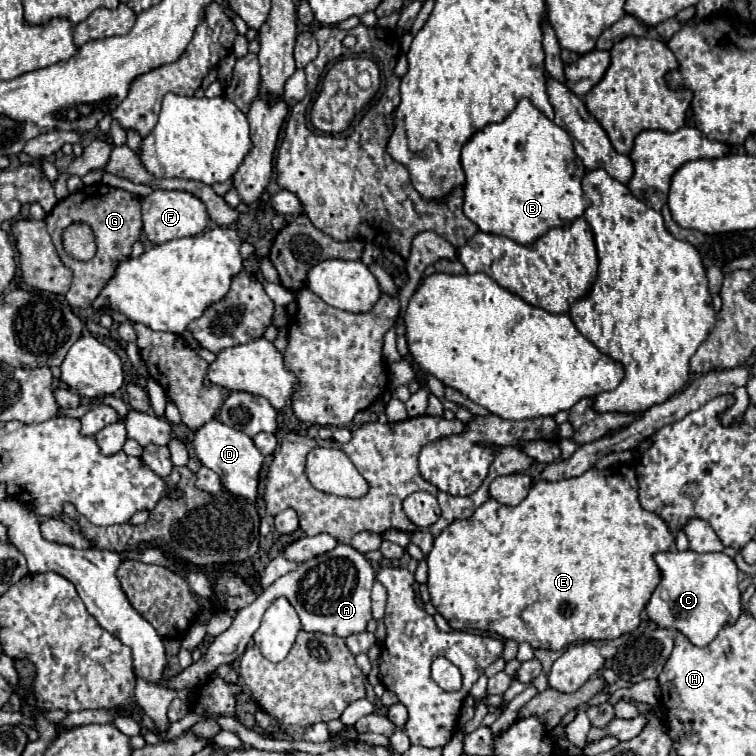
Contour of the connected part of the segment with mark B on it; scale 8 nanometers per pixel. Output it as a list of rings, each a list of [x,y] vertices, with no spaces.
[[[522,98],[502,122],[484,126],[464,144],[462,168],[466,174],[464,214],[482,232],[500,234],[518,244],[532,244],[550,228],[568,226],[586,210],[586,200],[582,194],[582,178],[586,168],[576,156],[570,136],[552,120],[548,120],[538,108],[534,108],[528,98]]]

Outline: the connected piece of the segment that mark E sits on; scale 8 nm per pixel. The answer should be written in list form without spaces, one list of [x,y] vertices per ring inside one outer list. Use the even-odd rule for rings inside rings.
[[[620,464],[612,466],[606,470],[590,468],[586,474],[570,480],[560,480],[560,482],[544,482],[538,480],[528,496],[514,508],[502,506],[496,500],[488,500],[482,504],[472,518],[468,520],[454,520],[436,540],[434,548],[428,554],[428,590],[432,596],[432,604],[436,610],[446,618],[446,622],[454,630],[482,630],[490,634],[498,634],[502,638],[510,638],[514,642],[528,642],[534,650],[536,648],[546,648],[546,650],[562,650],[574,642],[584,642],[584,640],[616,640],[622,634],[634,632],[640,626],[640,612],[648,604],[652,592],[656,590],[656,584],[660,582],[660,574],[654,562],[656,552],[666,552],[676,544],[676,538],[668,524],[654,512],[646,512],[638,500],[638,480],[636,472],[630,464]]]

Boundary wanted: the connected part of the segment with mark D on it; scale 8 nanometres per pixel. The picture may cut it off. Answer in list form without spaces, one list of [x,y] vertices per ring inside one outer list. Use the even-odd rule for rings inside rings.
[[[212,418],[210,422],[206,422],[202,428],[198,428],[194,432],[192,444],[194,444],[194,452],[196,452],[198,460],[206,468],[214,470],[222,478],[222,484],[224,484],[224,488],[228,492],[238,494],[242,498],[248,498],[252,502],[256,500],[256,494],[258,494],[258,474],[260,474],[264,456],[258,452],[258,448],[254,446],[252,438],[248,438],[240,430],[234,430],[234,428],[226,426],[218,418]]]

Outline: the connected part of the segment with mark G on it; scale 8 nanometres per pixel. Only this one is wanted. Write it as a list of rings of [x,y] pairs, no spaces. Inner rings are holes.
[[[102,182],[92,184],[92,186],[84,186],[78,192],[70,194],[68,198],[64,198],[62,202],[56,204],[54,212],[50,212],[46,216],[46,226],[48,226],[48,232],[52,236],[52,242],[60,254],[62,262],[74,272],[74,280],[72,280],[72,286],[66,294],[66,300],[74,308],[86,308],[86,306],[92,306],[96,296],[100,296],[104,284],[108,282],[108,278],[112,278],[116,264],[120,264],[120,260],[130,256],[132,244],[140,238],[140,232],[142,232],[140,198],[132,196],[126,190],[110,188]],[[76,222],[88,224],[94,232],[98,252],[90,262],[80,262],[80,260],[68,256],[68,252],[64,252],[64,244],[62,244],[64,228],[68,228],[70,224],[76,224]]]

